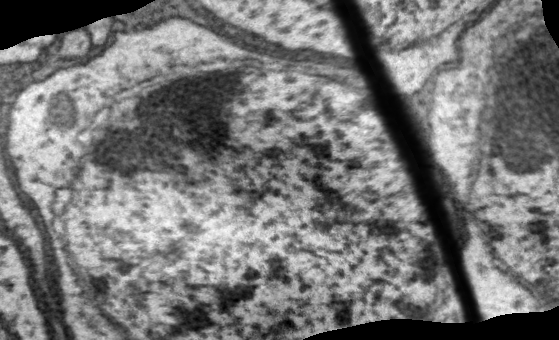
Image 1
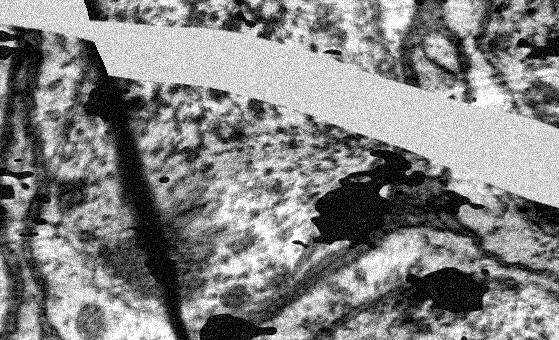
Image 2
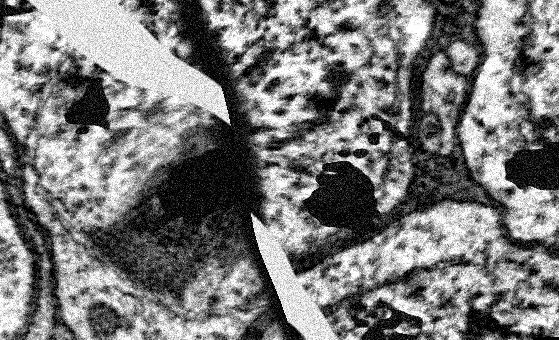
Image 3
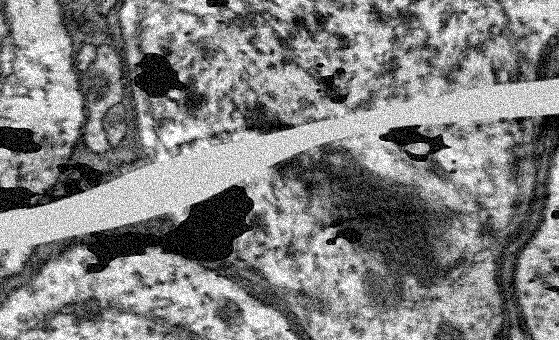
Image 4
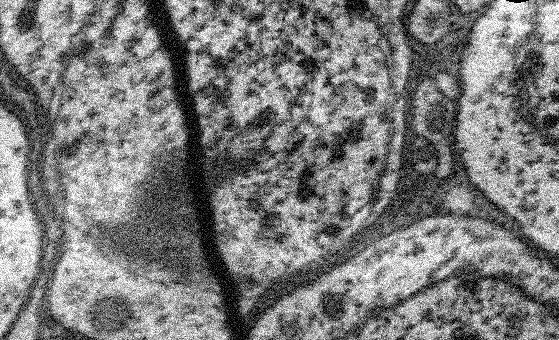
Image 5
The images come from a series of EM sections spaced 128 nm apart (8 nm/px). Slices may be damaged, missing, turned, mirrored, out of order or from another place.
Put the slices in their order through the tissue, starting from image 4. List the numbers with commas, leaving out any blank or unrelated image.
4, 5, 3, 2, 1

